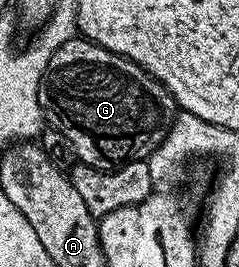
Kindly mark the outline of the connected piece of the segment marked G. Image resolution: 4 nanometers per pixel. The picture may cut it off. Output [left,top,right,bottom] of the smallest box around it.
[39,36,177,170]

